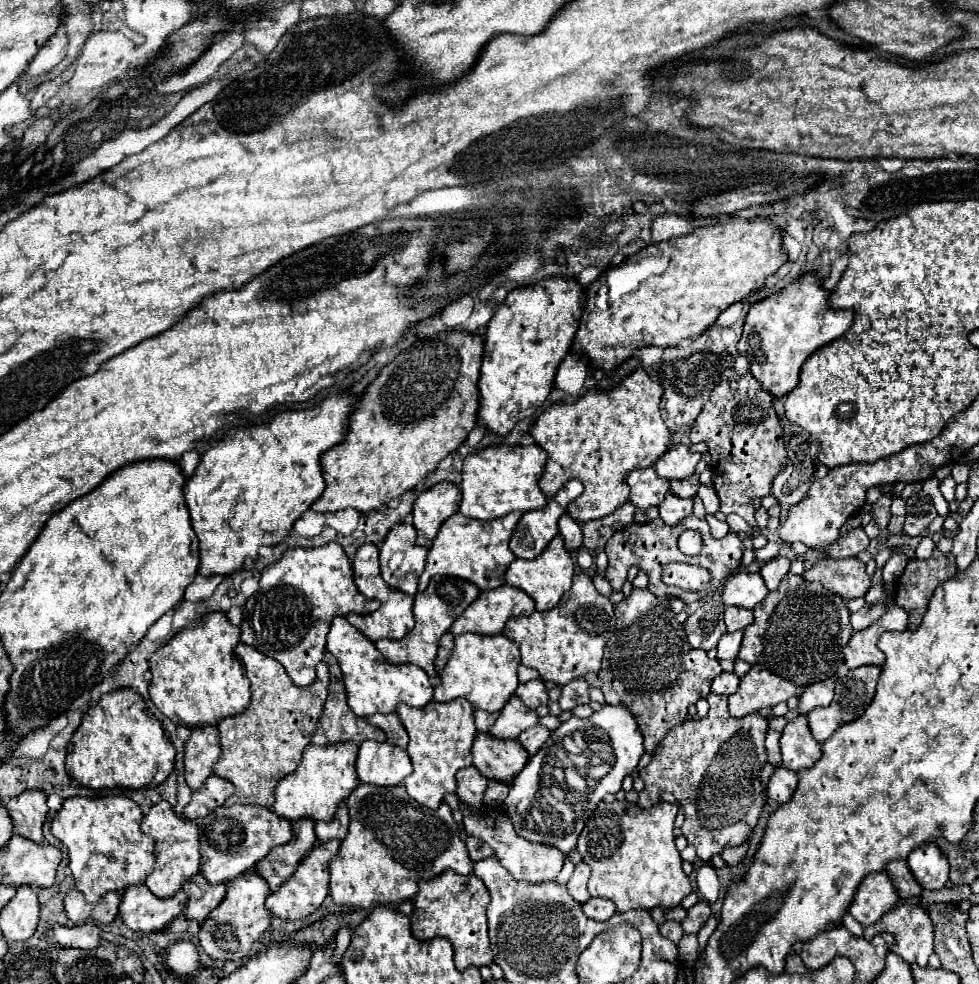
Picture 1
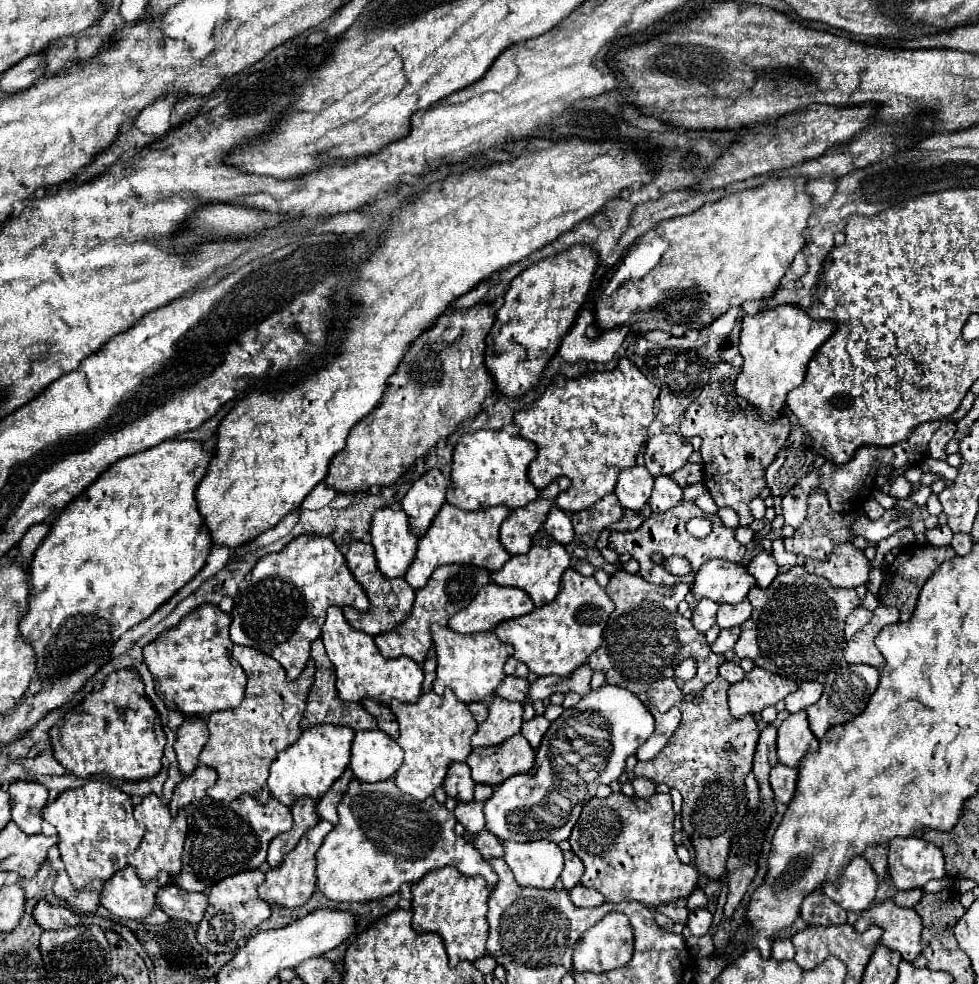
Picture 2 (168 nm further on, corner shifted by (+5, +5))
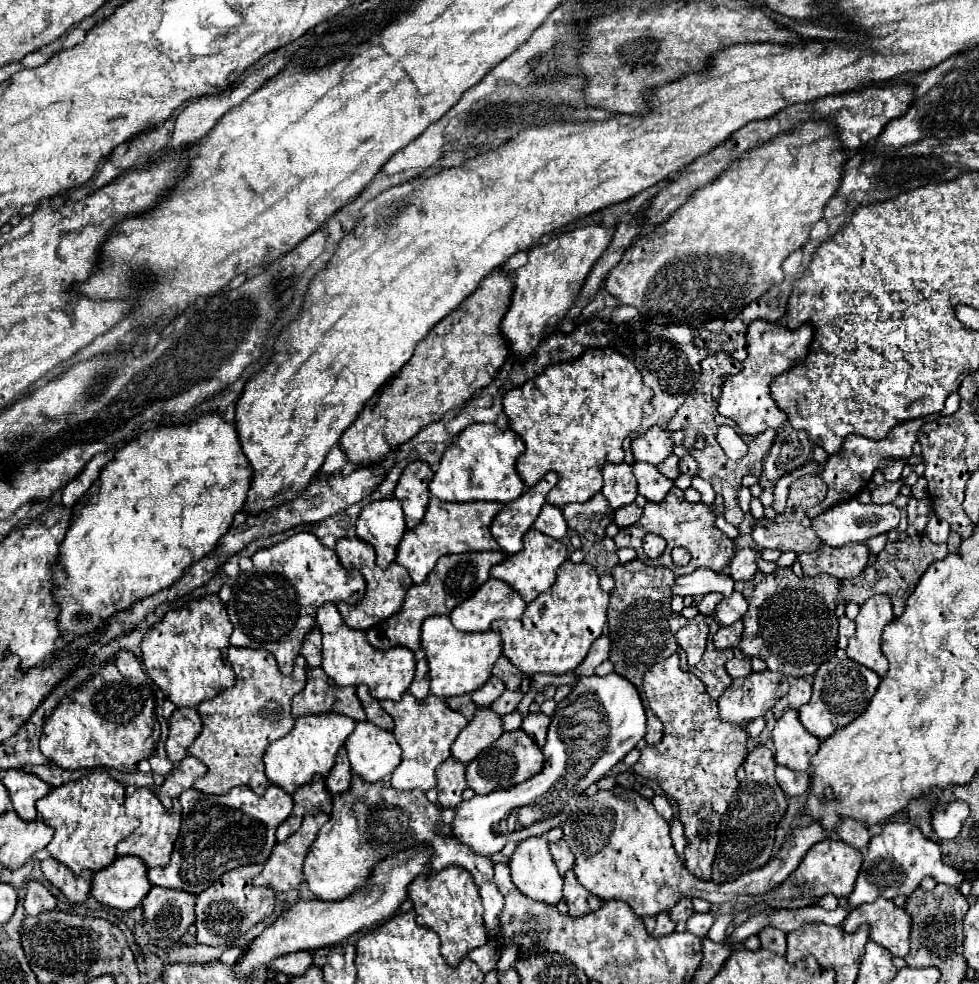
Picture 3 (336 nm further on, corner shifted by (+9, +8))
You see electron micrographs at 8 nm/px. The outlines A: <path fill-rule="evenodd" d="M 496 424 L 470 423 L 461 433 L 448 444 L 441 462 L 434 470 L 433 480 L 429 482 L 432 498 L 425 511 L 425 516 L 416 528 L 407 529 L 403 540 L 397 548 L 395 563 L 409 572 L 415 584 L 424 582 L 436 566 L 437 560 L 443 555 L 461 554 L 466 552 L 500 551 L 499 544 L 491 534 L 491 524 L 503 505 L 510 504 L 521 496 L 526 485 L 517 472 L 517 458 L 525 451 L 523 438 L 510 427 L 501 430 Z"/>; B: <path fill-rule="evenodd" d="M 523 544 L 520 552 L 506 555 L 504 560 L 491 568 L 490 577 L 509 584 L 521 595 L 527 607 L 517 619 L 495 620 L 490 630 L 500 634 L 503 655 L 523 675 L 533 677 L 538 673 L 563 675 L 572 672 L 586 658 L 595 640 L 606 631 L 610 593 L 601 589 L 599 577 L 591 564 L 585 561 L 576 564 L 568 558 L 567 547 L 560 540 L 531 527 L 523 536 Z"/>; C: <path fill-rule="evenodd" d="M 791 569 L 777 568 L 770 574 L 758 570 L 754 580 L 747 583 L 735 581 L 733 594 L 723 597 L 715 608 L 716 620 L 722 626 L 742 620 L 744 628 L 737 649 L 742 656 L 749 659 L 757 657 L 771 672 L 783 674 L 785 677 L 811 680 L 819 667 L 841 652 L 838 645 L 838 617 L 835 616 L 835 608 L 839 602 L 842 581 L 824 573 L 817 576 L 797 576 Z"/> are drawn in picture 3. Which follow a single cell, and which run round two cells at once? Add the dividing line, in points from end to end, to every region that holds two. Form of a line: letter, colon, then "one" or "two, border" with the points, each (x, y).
A: two, border (432, 496), (434, 495), (447, 501), (494, 500), (502, 505)
B: two, border (568, 558), (555, 572), (553, 583), (527, 603)
C: two, border (734, 591), (738, 591), (746, 599), (747, 609), (742, 619)

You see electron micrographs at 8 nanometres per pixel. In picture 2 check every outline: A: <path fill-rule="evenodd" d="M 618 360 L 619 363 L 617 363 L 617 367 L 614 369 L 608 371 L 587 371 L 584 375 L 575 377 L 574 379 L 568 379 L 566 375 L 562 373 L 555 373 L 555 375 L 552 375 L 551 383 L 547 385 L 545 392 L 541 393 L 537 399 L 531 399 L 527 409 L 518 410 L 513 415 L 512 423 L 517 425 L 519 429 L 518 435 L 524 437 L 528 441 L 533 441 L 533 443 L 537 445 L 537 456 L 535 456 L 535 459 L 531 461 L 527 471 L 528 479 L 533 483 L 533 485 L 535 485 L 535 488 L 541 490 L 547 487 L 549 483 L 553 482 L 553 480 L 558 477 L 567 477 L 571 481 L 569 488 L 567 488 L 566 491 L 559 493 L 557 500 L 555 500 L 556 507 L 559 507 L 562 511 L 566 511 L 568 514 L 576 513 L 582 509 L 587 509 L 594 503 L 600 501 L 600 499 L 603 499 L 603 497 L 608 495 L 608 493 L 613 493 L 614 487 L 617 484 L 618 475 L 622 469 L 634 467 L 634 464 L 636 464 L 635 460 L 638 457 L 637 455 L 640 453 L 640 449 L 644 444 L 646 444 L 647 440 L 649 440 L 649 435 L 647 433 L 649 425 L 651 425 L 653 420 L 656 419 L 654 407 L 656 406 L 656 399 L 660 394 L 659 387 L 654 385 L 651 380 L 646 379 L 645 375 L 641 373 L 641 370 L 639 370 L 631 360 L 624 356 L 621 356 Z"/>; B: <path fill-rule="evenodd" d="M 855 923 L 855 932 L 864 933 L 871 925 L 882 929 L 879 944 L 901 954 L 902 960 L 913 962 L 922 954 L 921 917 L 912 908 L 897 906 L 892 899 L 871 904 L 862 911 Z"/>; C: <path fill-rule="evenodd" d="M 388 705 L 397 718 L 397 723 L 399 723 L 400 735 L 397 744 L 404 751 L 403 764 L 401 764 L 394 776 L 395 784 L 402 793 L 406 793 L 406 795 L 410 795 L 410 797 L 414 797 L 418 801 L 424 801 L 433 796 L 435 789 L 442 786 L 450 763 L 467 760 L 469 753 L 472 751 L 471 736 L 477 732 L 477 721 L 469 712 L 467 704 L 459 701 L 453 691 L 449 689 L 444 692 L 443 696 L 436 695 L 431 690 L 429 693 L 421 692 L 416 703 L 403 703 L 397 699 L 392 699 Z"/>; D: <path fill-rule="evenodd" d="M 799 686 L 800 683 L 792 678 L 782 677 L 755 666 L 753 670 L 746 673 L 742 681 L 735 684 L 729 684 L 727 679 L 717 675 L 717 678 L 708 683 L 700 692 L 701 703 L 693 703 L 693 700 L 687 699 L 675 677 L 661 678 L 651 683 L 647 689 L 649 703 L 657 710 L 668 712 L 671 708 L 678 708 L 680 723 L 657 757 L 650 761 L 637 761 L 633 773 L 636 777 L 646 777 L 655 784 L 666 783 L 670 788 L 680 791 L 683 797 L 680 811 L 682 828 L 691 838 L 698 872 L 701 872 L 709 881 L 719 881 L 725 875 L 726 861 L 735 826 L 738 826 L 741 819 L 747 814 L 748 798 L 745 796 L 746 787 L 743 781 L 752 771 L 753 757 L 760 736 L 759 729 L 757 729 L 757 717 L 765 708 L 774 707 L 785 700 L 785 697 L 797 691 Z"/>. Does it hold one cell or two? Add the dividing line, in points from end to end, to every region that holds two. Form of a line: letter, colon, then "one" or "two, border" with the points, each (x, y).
A: one
B: one
C: one
D: two, border (730, 684), (727, 690), (729, 712), (737, 718), (748, 713), (756, 717)

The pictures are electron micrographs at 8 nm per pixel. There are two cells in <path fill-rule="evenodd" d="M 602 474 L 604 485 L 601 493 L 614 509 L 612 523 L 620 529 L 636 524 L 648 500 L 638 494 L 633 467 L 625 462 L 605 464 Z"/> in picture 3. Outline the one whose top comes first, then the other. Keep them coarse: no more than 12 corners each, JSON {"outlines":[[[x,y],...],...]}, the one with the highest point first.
{"outlines":[[[603,466],[603,489],[614,510],[638,494],[633,467]],[[637,494],[635,501],[614,510],[612,523],[620,529],[636,524],[647,499]]]}

